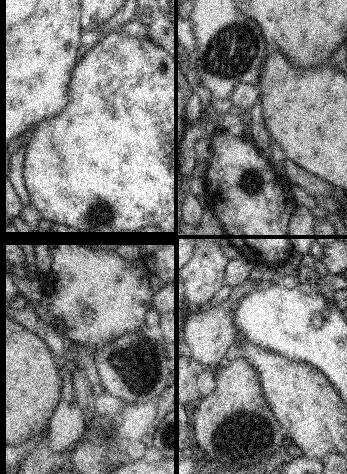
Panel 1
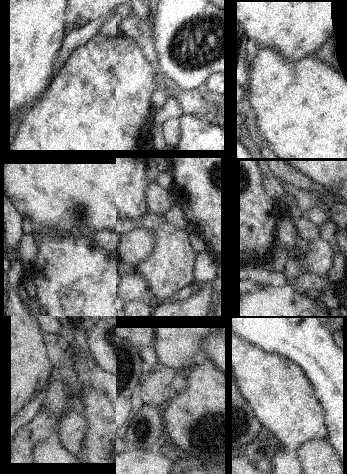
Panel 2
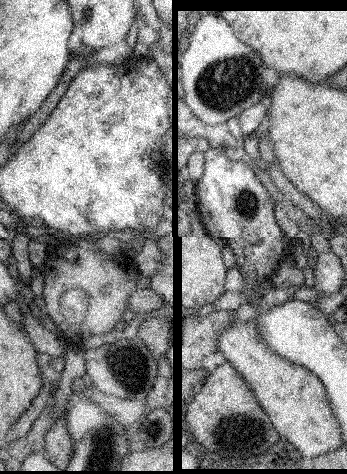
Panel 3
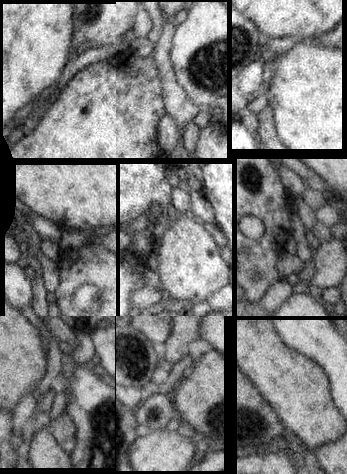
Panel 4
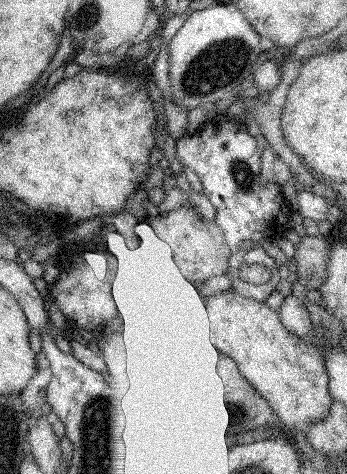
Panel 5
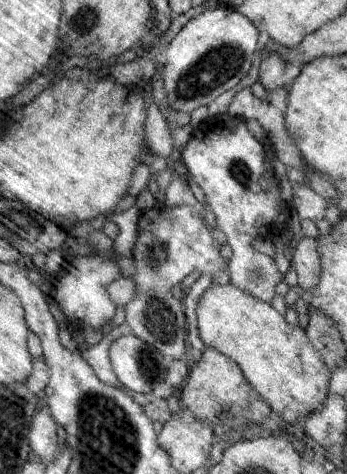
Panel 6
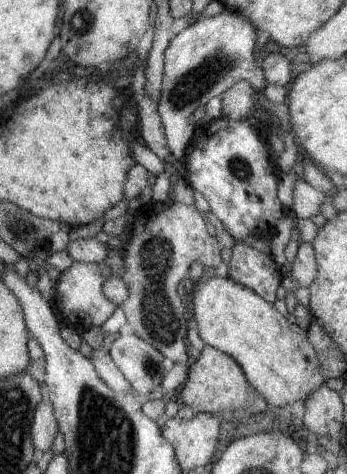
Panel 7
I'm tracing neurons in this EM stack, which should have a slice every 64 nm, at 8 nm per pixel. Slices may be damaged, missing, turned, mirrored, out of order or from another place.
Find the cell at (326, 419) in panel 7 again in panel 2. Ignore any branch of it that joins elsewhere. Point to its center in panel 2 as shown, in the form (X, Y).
(321, 465)

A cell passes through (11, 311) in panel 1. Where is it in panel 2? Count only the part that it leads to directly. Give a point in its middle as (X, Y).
(15, 309)

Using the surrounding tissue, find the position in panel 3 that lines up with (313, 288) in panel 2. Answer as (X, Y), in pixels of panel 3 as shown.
(323, 302)

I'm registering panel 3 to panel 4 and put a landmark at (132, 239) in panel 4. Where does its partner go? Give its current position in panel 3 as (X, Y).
(121, 242)

